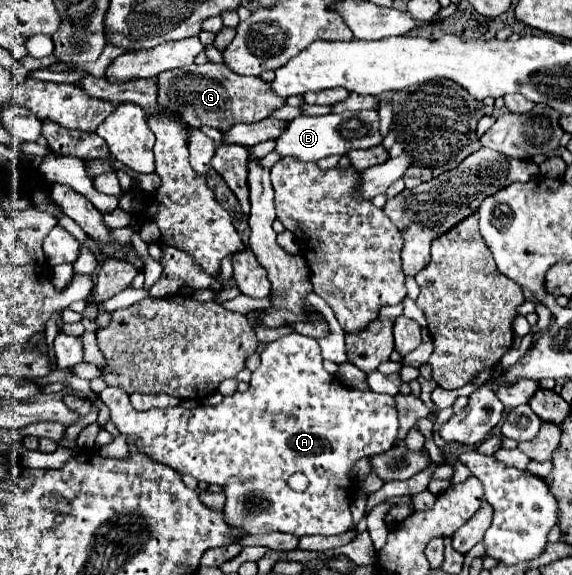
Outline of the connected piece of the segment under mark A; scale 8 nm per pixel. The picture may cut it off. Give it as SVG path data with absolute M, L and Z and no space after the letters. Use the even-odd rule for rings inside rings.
M301 333L281 337L265 347L261 353L261 365L251 375L249 389L245 393L235 391L215 407L199 405L185 409L181 405L167 409L135 411L129 403L129 395L119 387L105 387L99 399L109 407L111 421L121 435L137 435L137 447L145 451L157 463L169 465L181 475L193 475L205 483L217 483L225 489L225 517L229 525L243 529L251 535L257 533L291 533L303 535L339 535L351 529L349 511L349 471L361 457L373 457L389 451L397 439L397 407L391 395L373 391L351 389L341 381L335 381L323 369L321 349L315 339ZM293 473L303 473L311 481L311 489L301 493L293 491L287 481Z

